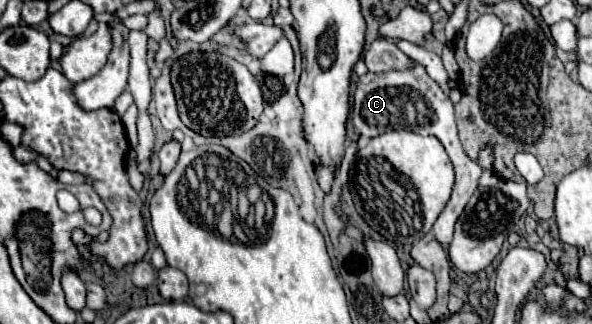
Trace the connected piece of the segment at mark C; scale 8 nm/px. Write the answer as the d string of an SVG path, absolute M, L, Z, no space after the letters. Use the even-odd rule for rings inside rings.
M417 62L411 70L405 70L405 72L397 72L397 70L381 72L381 74L367 72L357 82L353 126L355 126L357 134L365 136L365 138L375 138L389 130L411 130L417 134L431 134L441 140L441 144L445 146L445 150L455 166L455 188L453 188L451 200L447 202L445 210L435 220L433 232L435 232L435 238L441 242L441 246L447 248L453 238L453 226L455 226L459 214L463 212L465 204L469 202L471 194L477 190L477 184L479 184L479 178L483 172L483 168L465 154L465 150L459 142L457 126L455 126L455 110L453 110L453 102L449 100L449 96L441 90L441 86L435 80L429 78L425 68Z

